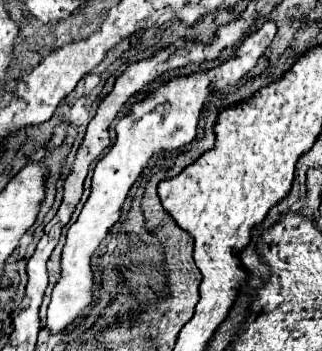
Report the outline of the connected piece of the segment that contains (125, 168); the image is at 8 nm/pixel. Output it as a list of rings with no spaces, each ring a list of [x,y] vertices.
[[[265,21],[257,31],[253,31],[245,41],[239,45],[239,49],[221,65],[191,73],[191,75],[181,75],[169,79],[165,85],[159,85],[147,97],[131,107],[131,111],[119,119],[115,125],[117,137],[115,145],[111,151],[97,163],[95,173],[93,173],[93,183],[91,183],[91,195],[79,215],[79,219],[69,227],[67,231],[67,243],[63,247],[63,257],[61,257],[61,279],[53,287],[49,311],[47,311],[47,325],[53,333],[61,333],[81,317],[83,313],[89,311],[89,305],[93,301],[91,289],[93,289],[93,271],[89,267],[89,259],[93,251],[99,247],[99,239],[109,233],[109,229],[119,221],[121,215],[121,205],[131,189],[131,185],[137,181],[145,165],[155,153],[161,151],[175,151],[187,143],[191,143],[197,135],[197,121],[201,115],[201,107],[207,99],[207,95],[215,89],[227,89],[231,85],[237,85],[243,75],[247,75],[257,59],[265,53],[265,49],[271,45],[273,37],[277,33],[275,21]]]

